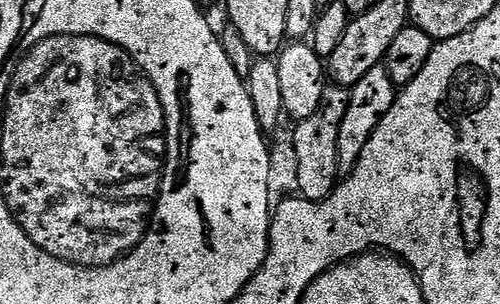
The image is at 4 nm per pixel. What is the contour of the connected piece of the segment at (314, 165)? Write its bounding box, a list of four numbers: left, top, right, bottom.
[294,85,350,199]

